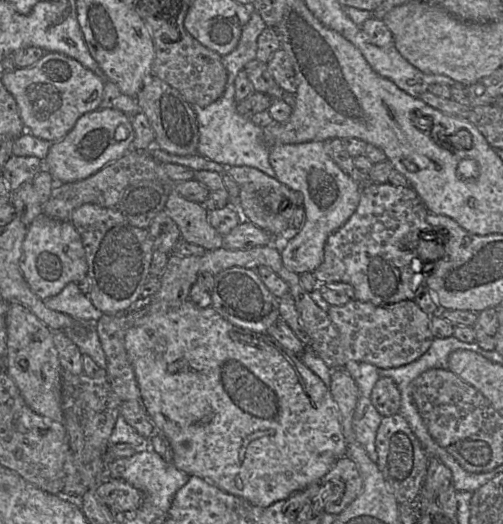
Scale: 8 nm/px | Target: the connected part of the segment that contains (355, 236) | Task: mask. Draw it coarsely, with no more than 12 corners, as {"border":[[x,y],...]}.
{"border":[[411,186],[361,188],[328,236],[319,284],[379,305],[414,300],[433,231]]}

